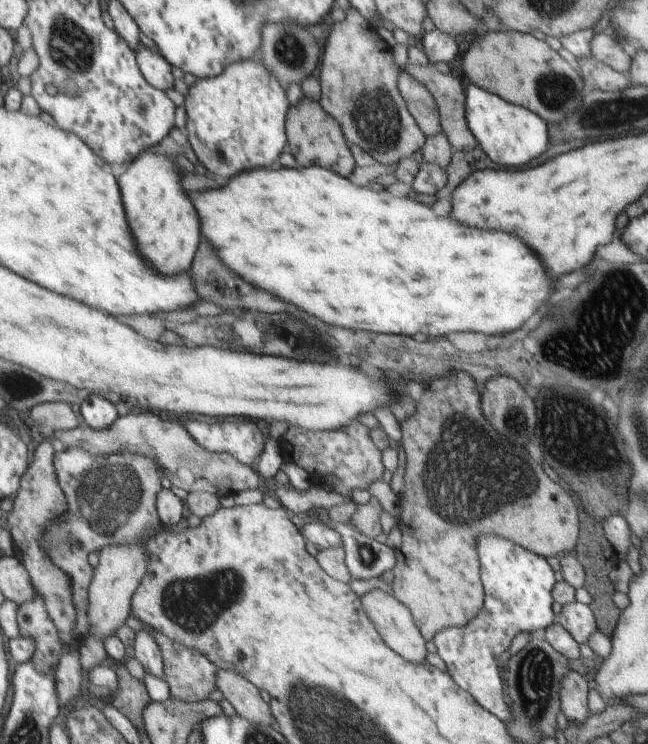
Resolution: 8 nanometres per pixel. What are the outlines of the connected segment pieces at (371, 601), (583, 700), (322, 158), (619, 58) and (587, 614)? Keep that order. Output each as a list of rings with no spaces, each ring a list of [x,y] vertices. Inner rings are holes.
[[[374,588],[361,596],[362,607],[366,611],[371,624],[378,631],[378,635],[382,640],[395,652],[399,652],[399,656],[405,661],[409,661],[413,665],[429,664],[427,656],[431,654],[431,644],[427,644],[427,639],[417,627],[417,623],[411,616],[410,610],[406,605],[401,604],[399,600],[395,600],[393,595],[390,595],[383,590]]]
[[[568,670],[561,680],[559,703],[562,713],[567,720],[575,724],[583,724],[589,714],[587,682],[577,672]]]
[[[301,96],[295,105],[287,108],[284,129],[287,134],[288,151],[297,160],[298,167],[317,165],[349,178],[356,164],[346,138],[342,134],[342,126],[323,110],[317,100],[309,100]]]
[[[606,31],[604,34],[594,34],[589,42],[589,52],[595,60],[611,65],[611,68],[626,73],[630,67],[631,51],[617,44]]]
[[[575,601],[564,604],[558,615],[559,624],[573,637],[577,644],[585,644],[587,638],[595,632],[595,618],[592,608]]]

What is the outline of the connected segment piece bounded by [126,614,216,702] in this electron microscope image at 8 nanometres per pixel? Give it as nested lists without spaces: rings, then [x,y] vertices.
[[[129,614],[126,624],[135,632],[139,630],[149,630],[153,632],[153,636],[157,638],[161,647],[164,663],[165,663],[165,680],[171,689],[173,698],[181,700],[181,702],[200,702],[207,699],[207,696],[216,689],[215,686],[215,670],[216,667],[207,660],[207,656],[201,656],[197,650],[187,648],[183,644],[171,640],[169,636],[156,629],[151,630],[149,626],[145,626],[135,615]]]

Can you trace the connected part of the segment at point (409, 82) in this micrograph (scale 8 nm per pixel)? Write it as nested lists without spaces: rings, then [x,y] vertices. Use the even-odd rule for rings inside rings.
[[[400,71],[397,80],[398,91],[410,111],[410,115],[418,121],[418,127],[425,136],[433,136],[441,131],[437,105],[431,92],[423,88],[408,72]]]

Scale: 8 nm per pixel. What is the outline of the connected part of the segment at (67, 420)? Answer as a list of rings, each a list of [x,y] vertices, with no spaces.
[[[63,401],[38,404],[32,408],[29,416],[37,424],[49,426],[54,433],[79,426],[79,416],[75,414],[71,403]]]

